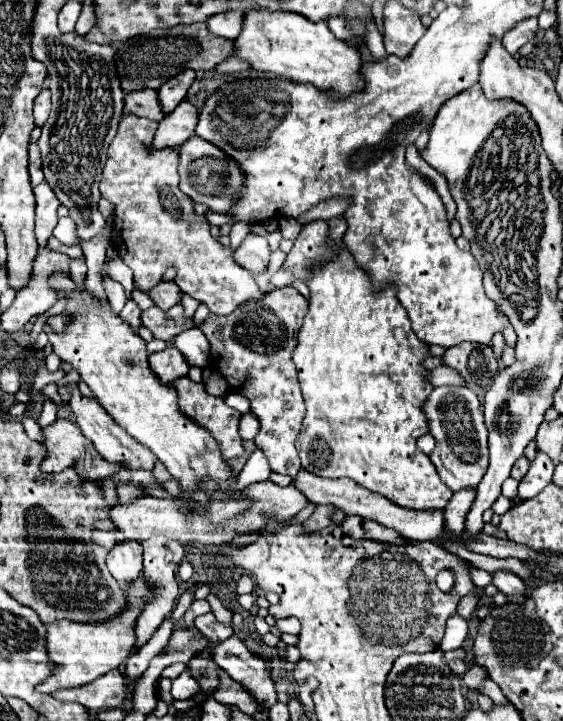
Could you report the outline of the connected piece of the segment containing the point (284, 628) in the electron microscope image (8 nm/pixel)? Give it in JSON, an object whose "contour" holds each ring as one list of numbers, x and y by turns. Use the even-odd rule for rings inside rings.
{"contour":[[294,617,278,619,276,625,278,625,278,629,280,629,282,633,292,633,292,635,298,635,298,633,300,633,300,621,294,619]]}

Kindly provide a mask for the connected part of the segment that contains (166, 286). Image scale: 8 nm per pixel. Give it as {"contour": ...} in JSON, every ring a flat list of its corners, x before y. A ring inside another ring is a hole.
{"contour":[[160,281,156,287,152,287,148,291,150,299,154,301,154,305,158,305,160,309,170,309,174,307,176,303,180,303,180,297,182,297,182,291,178,289,176,283,172,281]]}

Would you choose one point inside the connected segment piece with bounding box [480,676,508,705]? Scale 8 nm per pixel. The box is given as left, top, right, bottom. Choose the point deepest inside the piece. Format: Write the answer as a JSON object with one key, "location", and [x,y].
{"location":[489,688]}

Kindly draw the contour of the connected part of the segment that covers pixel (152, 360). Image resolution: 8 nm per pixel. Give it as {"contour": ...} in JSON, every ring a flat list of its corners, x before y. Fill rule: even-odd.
{"contour":[[166,347,164,351,152,353,148,357,148,363,152,373,158,375,162,383,170,383,182,375,188,375,190,371,190,365,186,363,184,355,176,347]]}

